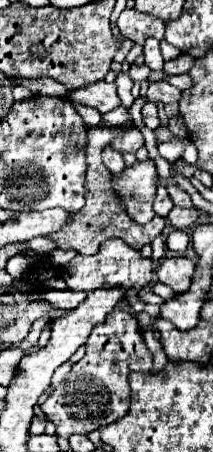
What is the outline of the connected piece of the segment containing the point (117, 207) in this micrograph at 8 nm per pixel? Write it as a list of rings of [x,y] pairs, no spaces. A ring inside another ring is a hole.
[[[95,129],[91,131],[91,147],[89,147],[89,167],[87,167],[87,193],[85,194],[85,205],[81,211],[77,211],[69,223],[69,227],[63,227],[63,231],[57,231],[55,235],[49,235],[57,241],[57,247],[61,249],[75,249],[83,255],[91,255],[99,249],[99,245],[107,239],[119,237],[125,243],[129,243],[135,249],[141,249],[143,245],[151,243],[155,235],[159,235],[165,227],[163,217],[155,217],[151,219],[151,223],[147,225],[139,225],[135,221],[131,221],[131,217],[127,215],[127,209],[123,205],[123,201],[115,195],[113,191],[113,175],[111,171],[107,171],[107,167],[101,161],[101,151],[103,147],[111,141],[111,131],[107,129]]]

